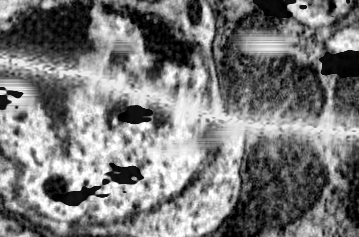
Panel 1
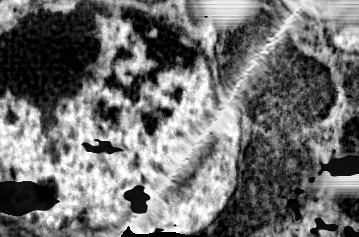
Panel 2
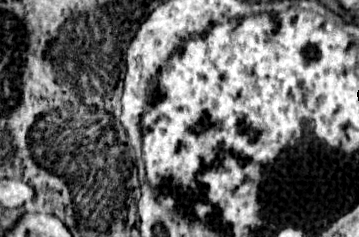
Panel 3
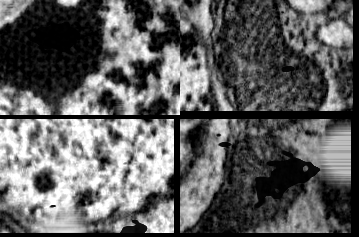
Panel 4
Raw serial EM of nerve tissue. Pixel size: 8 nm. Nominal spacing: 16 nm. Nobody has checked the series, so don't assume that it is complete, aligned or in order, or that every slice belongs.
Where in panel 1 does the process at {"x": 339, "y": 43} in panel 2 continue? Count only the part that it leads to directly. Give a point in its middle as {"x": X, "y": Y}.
{"x": 350, "y": 42}

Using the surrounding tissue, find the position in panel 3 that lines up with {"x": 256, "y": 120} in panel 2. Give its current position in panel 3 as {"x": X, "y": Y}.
{"x": 106, "y": 112}

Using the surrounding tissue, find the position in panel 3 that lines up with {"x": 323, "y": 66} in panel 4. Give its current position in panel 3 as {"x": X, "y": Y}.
{"x": 28, "y": 161}

